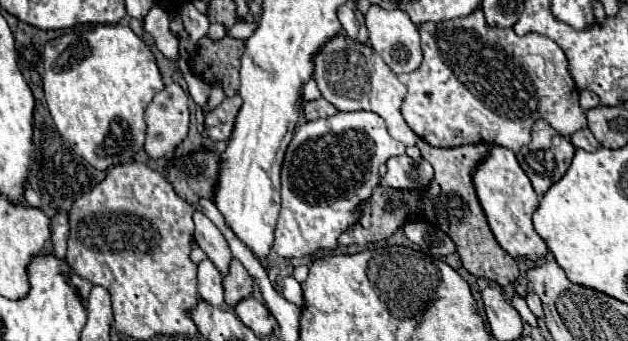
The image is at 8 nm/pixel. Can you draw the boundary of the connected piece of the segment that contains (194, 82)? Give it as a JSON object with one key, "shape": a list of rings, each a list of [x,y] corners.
{"shape":[[[188,72],[188,74],[184,76],[184,80],[188,82],[188,92],[190,92],[192,100],[194,100],[198,106],[204,106],[204,102],[208,100],[208,94],[210,94],[210,84],[204,82],[204,80],[200,80],[200,78],[198,78],[196,74],[192,74],[192,72]]]}

